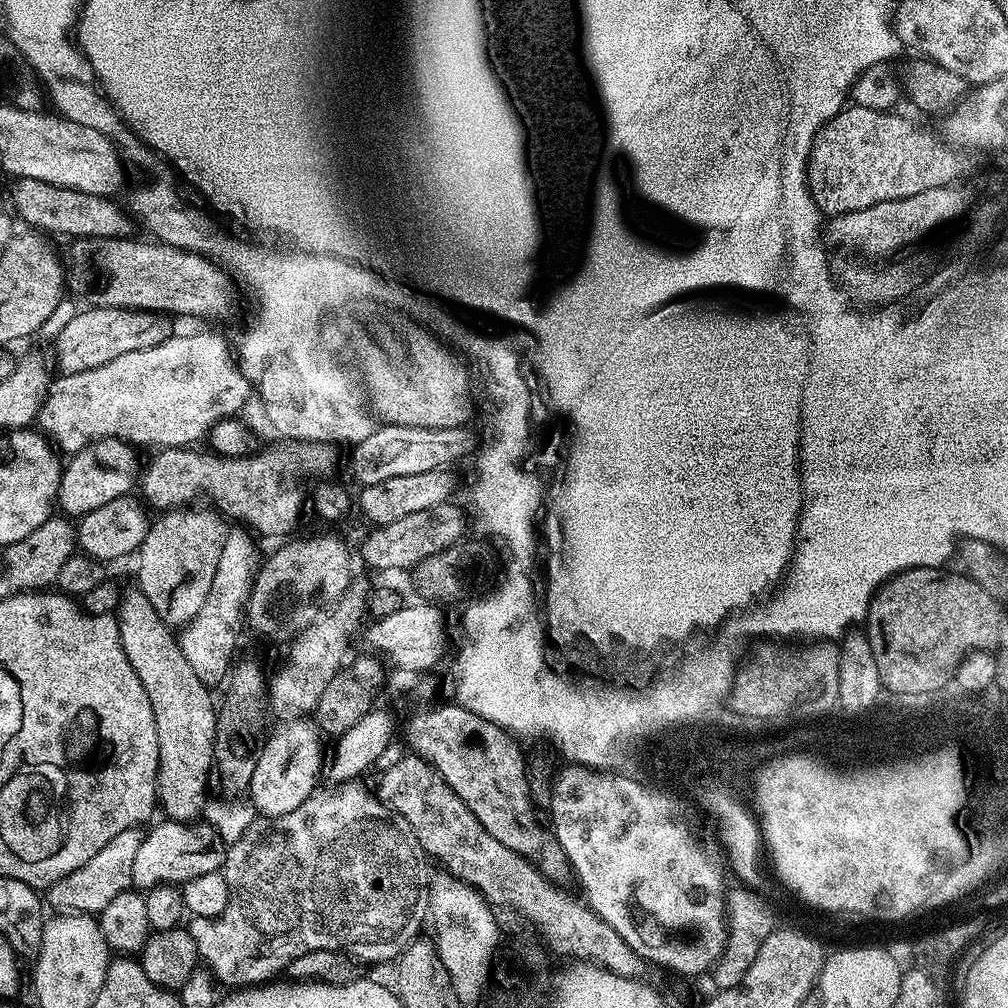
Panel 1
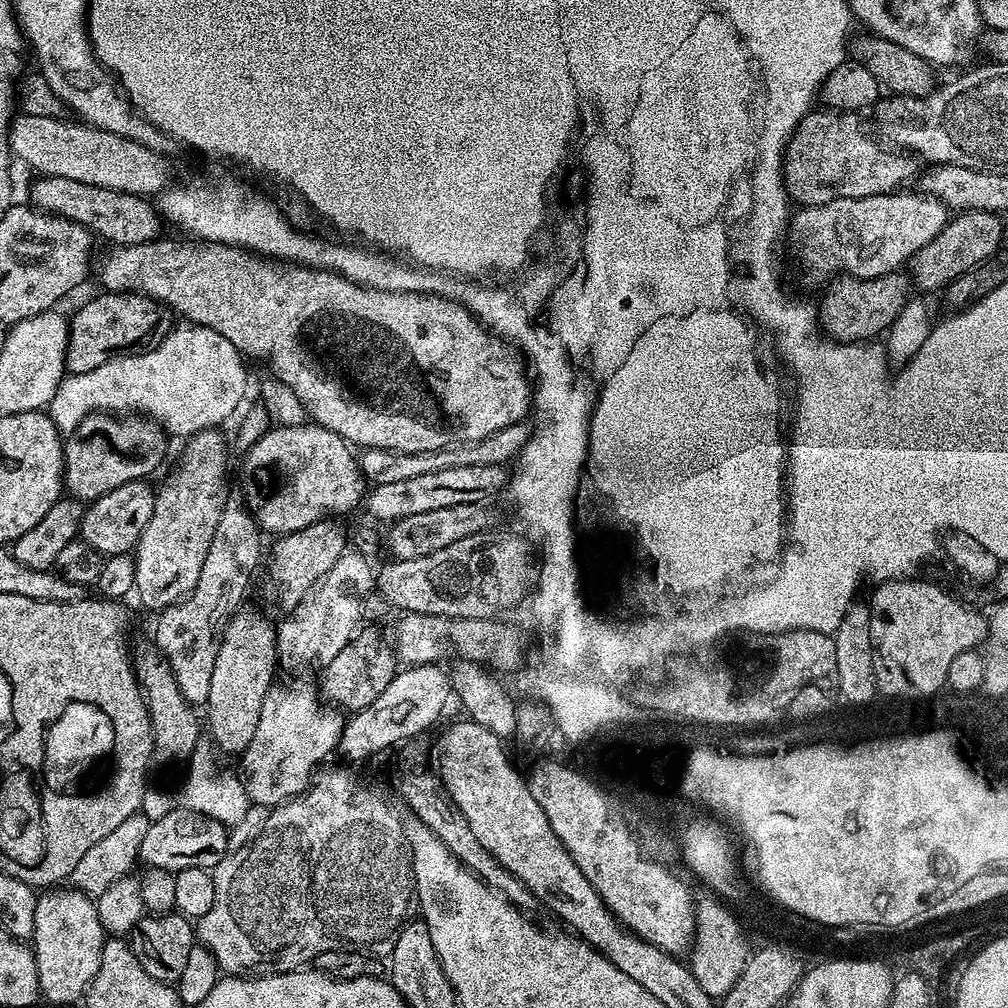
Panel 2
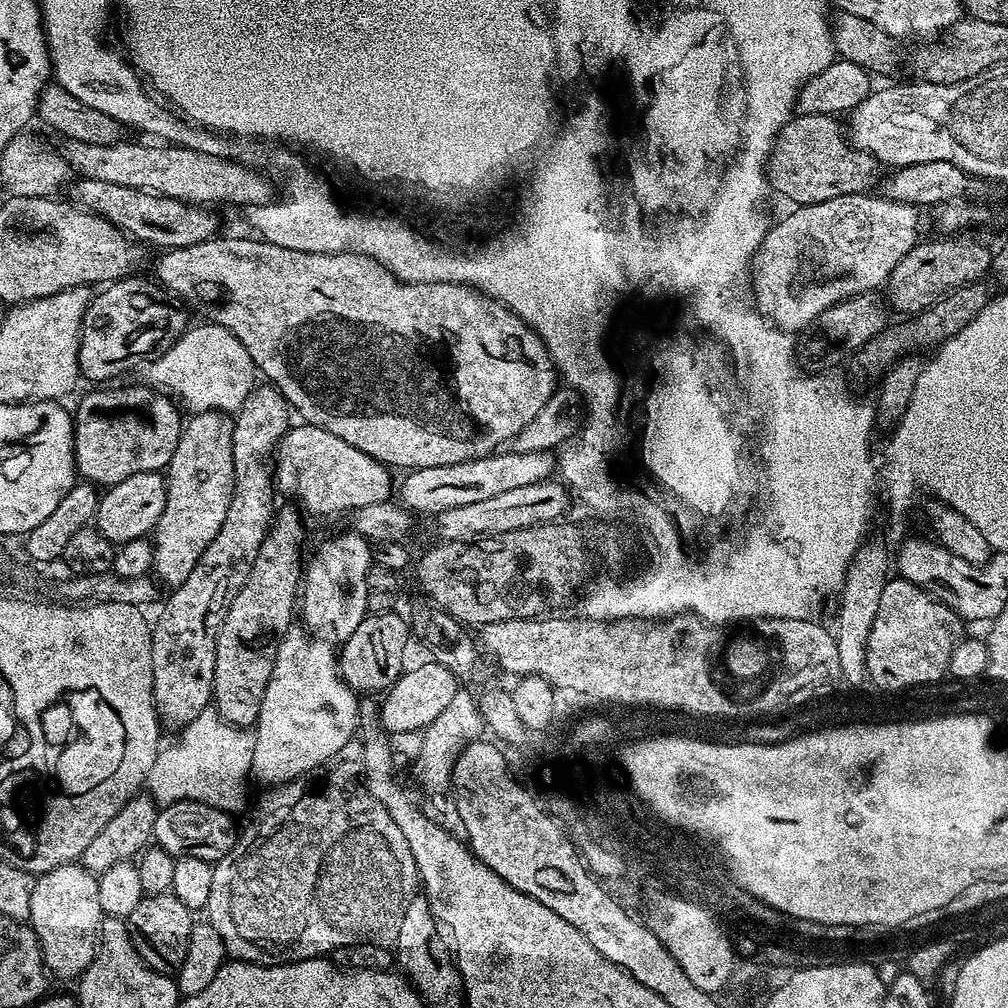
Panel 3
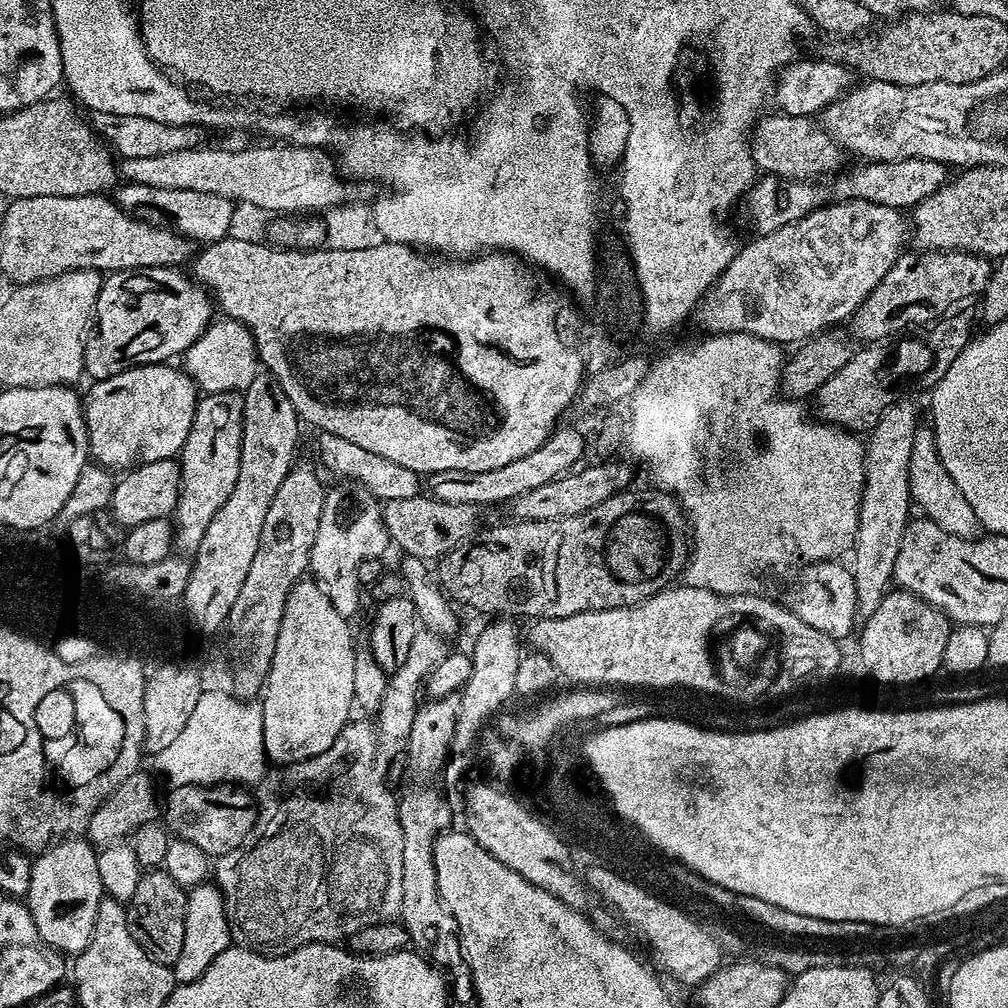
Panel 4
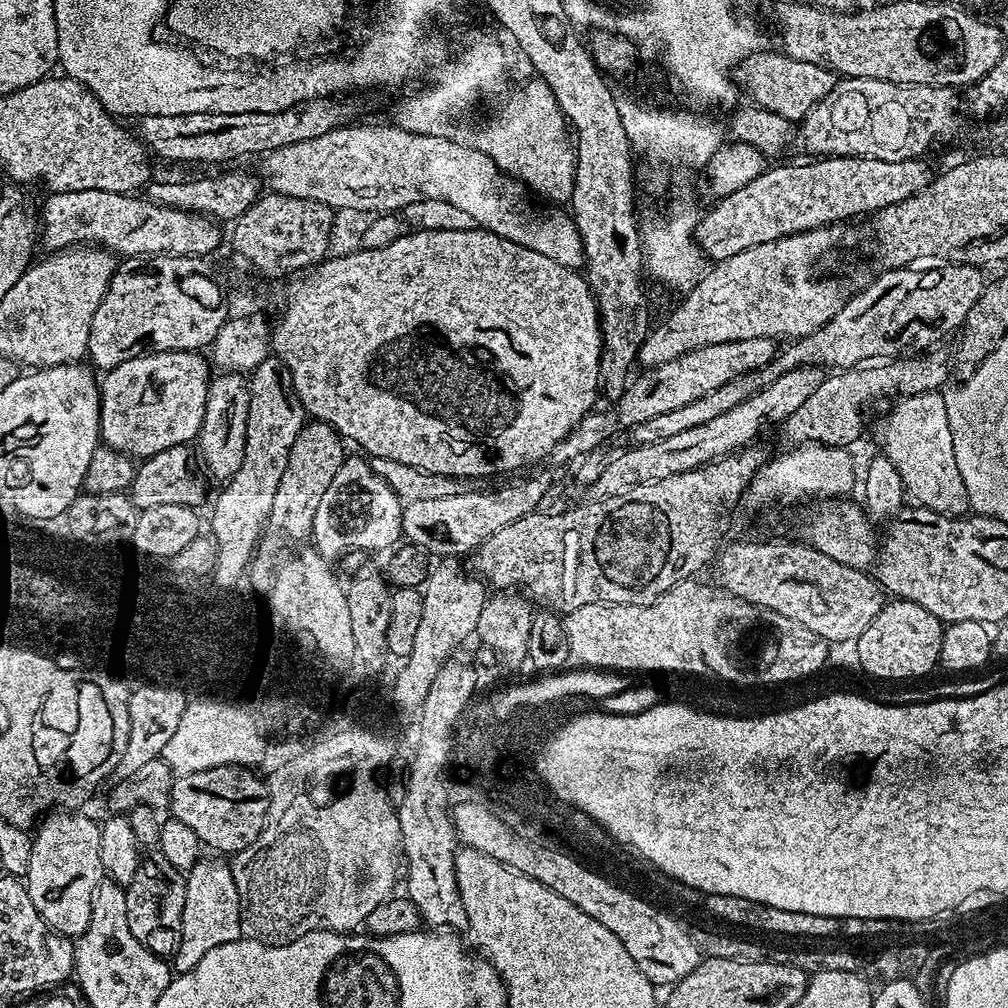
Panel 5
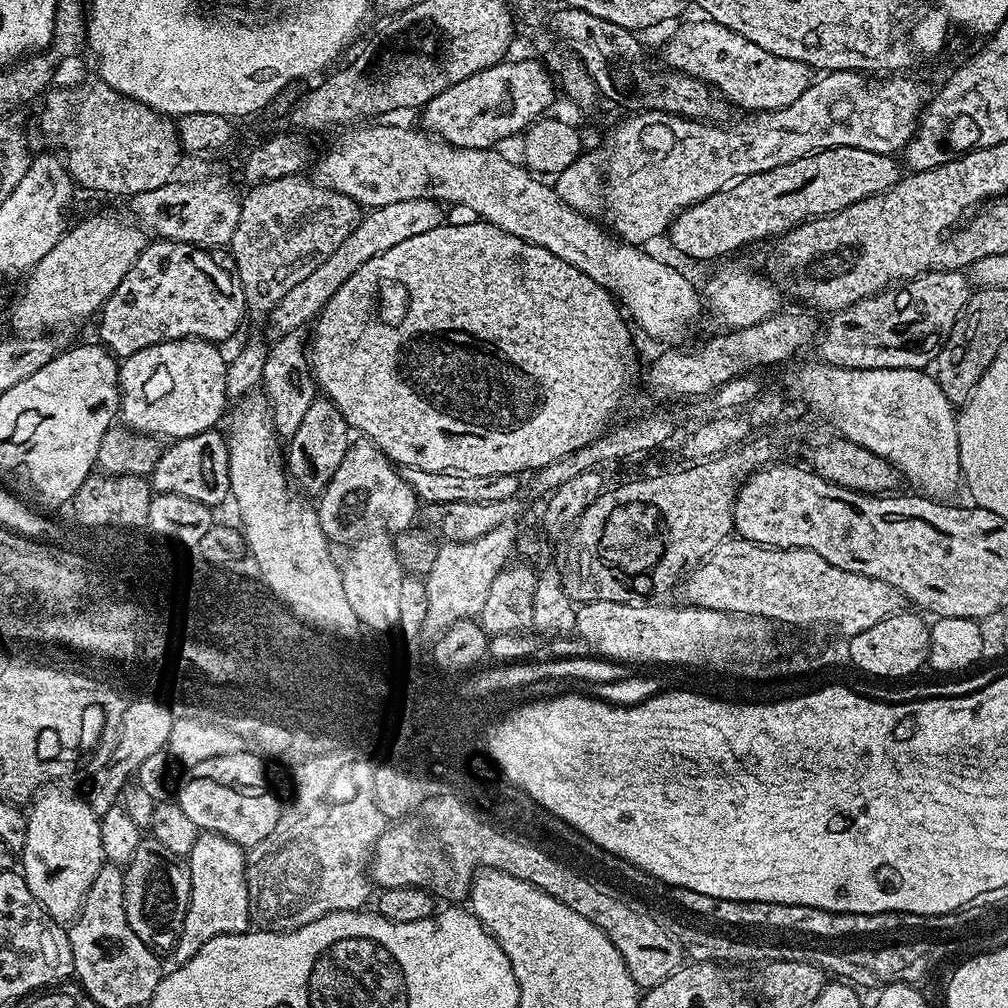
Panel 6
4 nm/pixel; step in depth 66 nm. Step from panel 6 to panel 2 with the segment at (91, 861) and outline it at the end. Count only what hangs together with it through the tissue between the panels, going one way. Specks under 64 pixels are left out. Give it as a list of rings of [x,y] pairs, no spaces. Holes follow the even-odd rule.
[[[56,886],[45,891],[36,902],[34,930],[30,937],[36,954],[41,997],[45,1001],[48,999],[52,1004],[72,1004],[75,1000],[77,1003],[88,991],[94,974],[98,974],[105,939],[106,933],[98,918],[95,899],[88,893],[71,886]]]

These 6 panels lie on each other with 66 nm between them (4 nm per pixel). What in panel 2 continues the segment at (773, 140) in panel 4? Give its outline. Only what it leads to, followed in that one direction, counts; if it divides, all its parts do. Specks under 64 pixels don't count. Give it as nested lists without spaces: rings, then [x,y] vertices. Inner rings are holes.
[[[835,110],[809,111],[807,116],[794,130],[788,139],[788,146],[784,149],[782,161],[782,175],[785,189],[797,205],[813,208],[826,202],[834,202],[838,198],[870,198],[871,196],[885,196],[887,192],[903,189],[908,179],[917,175],[915,155],[905,154],[900,150],[889,150],[872,132],[859,120],[855,111]]]

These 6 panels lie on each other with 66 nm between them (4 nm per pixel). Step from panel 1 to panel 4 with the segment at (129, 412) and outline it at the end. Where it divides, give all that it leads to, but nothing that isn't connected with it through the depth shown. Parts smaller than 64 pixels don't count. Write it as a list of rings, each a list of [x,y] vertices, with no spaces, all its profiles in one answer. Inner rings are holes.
[[[223,317],[213,321],[184,355],[185,372],[205,393],[243,392],[260,371],[259,356],[253,335],[240,320]]]

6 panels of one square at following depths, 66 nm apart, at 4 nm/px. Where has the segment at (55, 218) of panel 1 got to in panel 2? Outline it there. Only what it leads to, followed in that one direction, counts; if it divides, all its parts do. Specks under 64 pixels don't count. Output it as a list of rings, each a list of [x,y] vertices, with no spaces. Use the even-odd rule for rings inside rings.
[[[40,176],[32,184],[31,207],[47,212],[50,216],[61,216],[70,222],[88,229],[93,237],[109,240],[112,246],[121,244],[145,244],[161,239],[165,221],[156,210],[151,199],[110,190],[102,186],[90,186],[86,182],[74,182],[74,178]]]

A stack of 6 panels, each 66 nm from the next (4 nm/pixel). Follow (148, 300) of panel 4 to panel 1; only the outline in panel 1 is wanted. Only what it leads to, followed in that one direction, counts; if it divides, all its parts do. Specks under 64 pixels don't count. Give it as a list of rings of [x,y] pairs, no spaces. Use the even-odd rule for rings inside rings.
[[[88,306],[77,311],[74,318],[54,337],[56,364],[63,375],[79,374],[100,367],[120,354],[146,350],[166,342],[170,329],[158,312],[139,312],[137,308],[98,308]]]

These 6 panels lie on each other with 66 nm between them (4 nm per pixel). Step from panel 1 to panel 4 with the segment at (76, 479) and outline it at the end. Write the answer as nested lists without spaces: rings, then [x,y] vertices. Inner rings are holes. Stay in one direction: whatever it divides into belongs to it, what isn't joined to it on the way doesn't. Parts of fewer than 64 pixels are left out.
[[[165,362],[163,364],[137,364],[130,366],[126,370],[122,370],[118,374],[114,374],[105,380],[97,380],[91,386],[92,389],[88,393],[83,393],[82,403],[84,406],[84,421],[86,422],[86,430],[88,431],[88,451],[91,459],[97,464],[101,464],[103,468],[109,470],[131,470],[137,468],[139,464],[146,462],[158,462],[159,460],[171,460],[179,457],[182,446],[186,442],[186,434],[190,434],[190,426],[194,422],[194,414],[198,401],[198,387],[195,381],[179,367],[171,368],[171,363]]]

